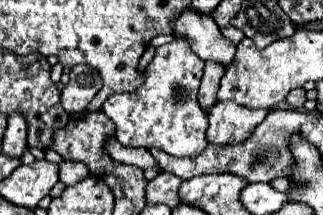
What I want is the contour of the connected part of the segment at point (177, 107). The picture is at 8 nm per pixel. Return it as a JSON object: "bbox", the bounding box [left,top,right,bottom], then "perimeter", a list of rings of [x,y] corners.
{"bbox":[102,38,208,158],"perimeter":[[[174,38],[170,44],[156,48],[152,62],[146,66],[146,82],[136,92],[112,94],[102,106],[102,112],[116,124],[116,140],[124,146],[142,146],[142,148],[156,146],[178,158],[194,156],[202,152],[208,146],[206,142],[208,116],[198,104],[198,86],[202,78],[202,68],[204,68],[204,62],[192,52],[186,40]]]}

